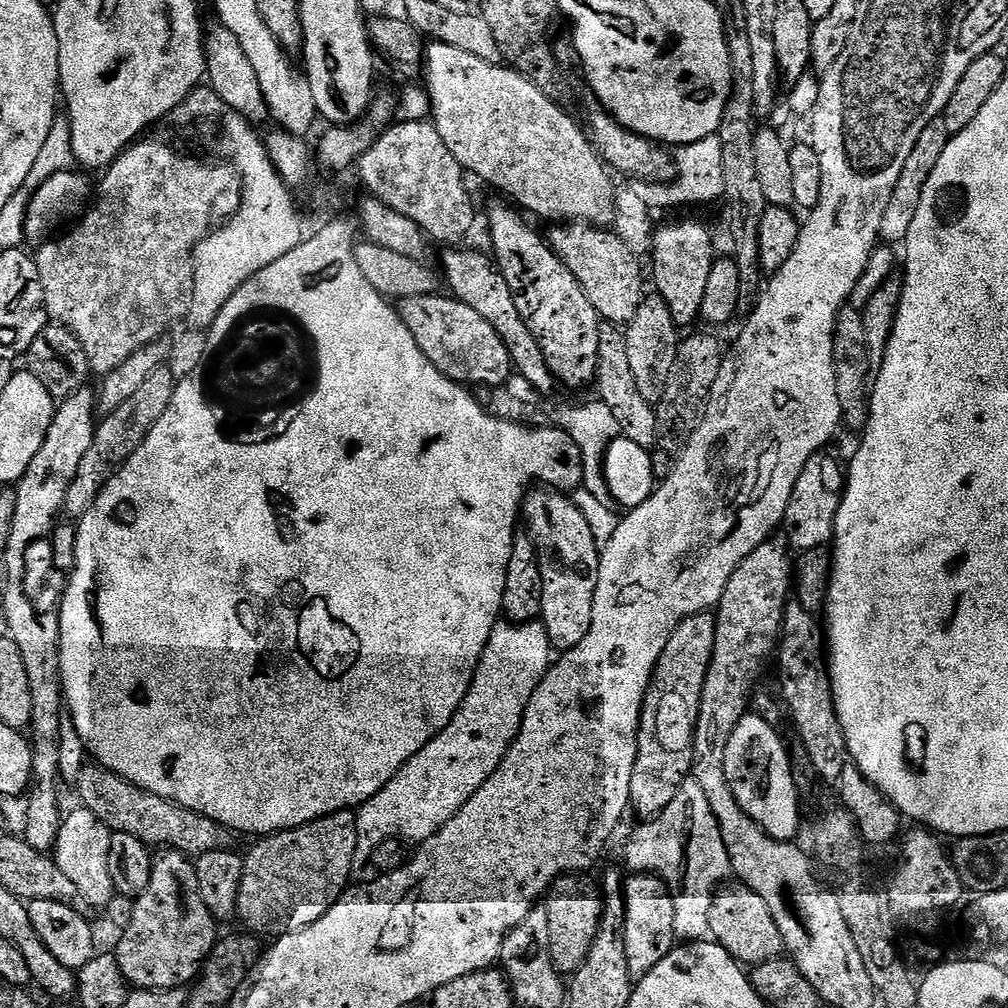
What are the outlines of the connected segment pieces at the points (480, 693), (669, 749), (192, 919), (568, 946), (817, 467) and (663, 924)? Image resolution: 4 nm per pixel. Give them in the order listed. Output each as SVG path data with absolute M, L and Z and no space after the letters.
M540 620L524 624L498 622L472 676L466 698L450 726L435 736L410 762L361 805L357 811L358 849L352 870L371 860L374 848L386 838L400 837L411 844L430 839L498 770L524 721L534 690L554 663L554 649Z
M711 611L699 612L687 616L670 634L670 642L666 642L666 650L656 663L648 693L644 699L644 709L640 715L640 733L638 734L638 750L634 762L634 774L630 778L631 811L637 812L640 818L657 816L670 802L674 802L674 794L684 781L689 779L692 771L692 747L694 746L694 726L698 718L698 706L702 698L702 686L706 678L706 670L710 666L710 658L714 650L714 630L716 617Z
M164 850L152 861L150 886L135 897L133 917L124 928L116 961L133 989L184 988L201 975L204 961L216 946L216 928L218 921L206 910L202 890L198 890L195 863L183 852Z
M565 874L552 884L544 902L549 919L550 954L561 975L570 976L584 964L590 946L596 941L603 912L598 886L584 874Z
M828 450L815 452L810 462L802 466L802 474L798 474L798 482L794 482L794 494L790 494L790 502L786 506L782 532L788 535L787 543L793 549L796 547L796 552L800 554L831 545L836 535L836 519L844 497L846 468L830 453Z
M642 872L624 881L624 909L626 910L626 966L633 981L639 982L677 947L674 930L674 898L659 876Z

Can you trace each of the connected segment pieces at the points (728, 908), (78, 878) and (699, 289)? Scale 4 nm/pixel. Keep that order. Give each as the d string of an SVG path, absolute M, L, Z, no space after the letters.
M732 883L721 887L710 902L708 931L711 939L721 944L741 966L755 966L781 959L786 952L784 939L782 930L778 930L778 922L774 922L774 914L770 914L770 906L766 906L766 902L762 902L762 898L758 898L758 894L746 885Z
M80 806L61 821L59 834L54 847L54 859L59 869L78 888L94 910L105 909L116 895L113 879L110 876L109 850L112 830L89 808Z
M690 220L674 222L653 233L650 262L654 268L656 292L670 308L671 317L678 328L696 322L705 297L707 279L716 259L709 232Z

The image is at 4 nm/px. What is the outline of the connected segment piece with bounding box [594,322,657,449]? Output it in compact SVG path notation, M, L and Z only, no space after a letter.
M607 322L601 323L598 334L598 370L594 381L594 388L600 391L599 403L604 404L614 414L614 422L620 427L620 436L630 442L638 442L638 446L651 449L656 443L656 409L638 390L638 382L634 382L634 374L630 371L630 358L626 351L624 332L617 325Z

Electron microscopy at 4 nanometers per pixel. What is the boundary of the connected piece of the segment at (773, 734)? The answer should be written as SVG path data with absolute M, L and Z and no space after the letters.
M746 715L742 722L738 722L730 742L726 746L726 782L730 790L734 790L734 798L738 798L738 804L767 836L773 836L775 840L795 841L796 827L800 824L800 800L796 786L796 777L792 775L792 761L790 759L789 749L784 748L780 741L781 733L777 729L767 725L757 715Z

